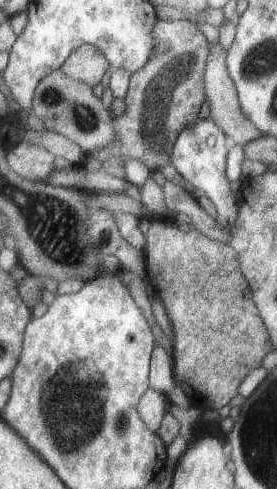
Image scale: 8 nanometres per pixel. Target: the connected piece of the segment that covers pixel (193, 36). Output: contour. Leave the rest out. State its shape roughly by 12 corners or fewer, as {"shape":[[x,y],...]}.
{"shape":[[159,21],[149,64],[114,98],[119,140],[93,152],[173,163],[207,102],[211,42]]}

